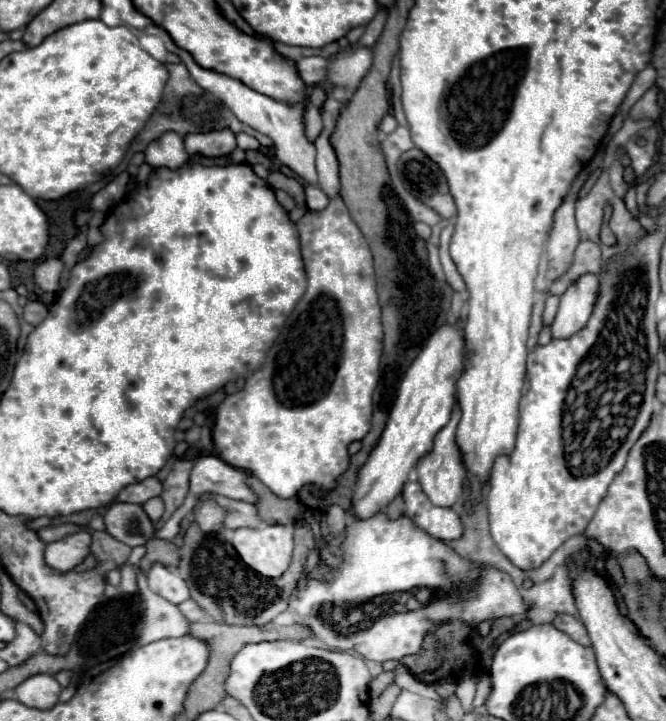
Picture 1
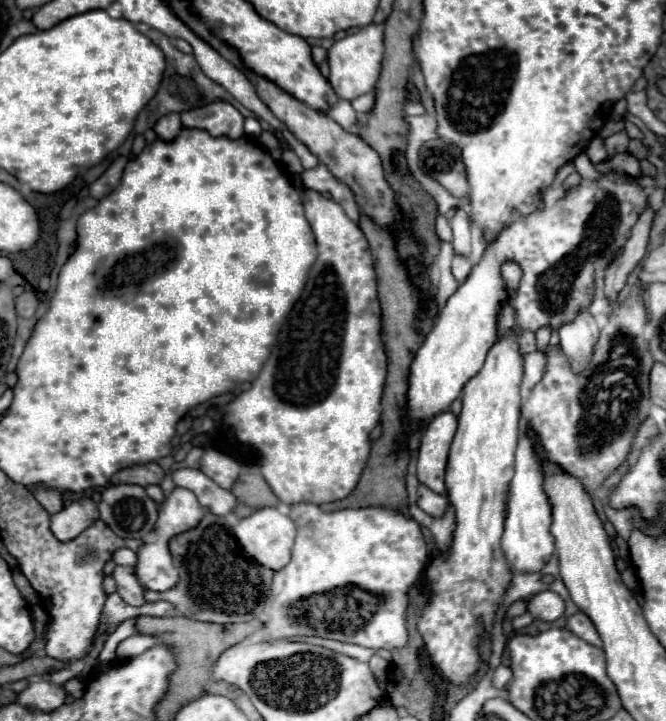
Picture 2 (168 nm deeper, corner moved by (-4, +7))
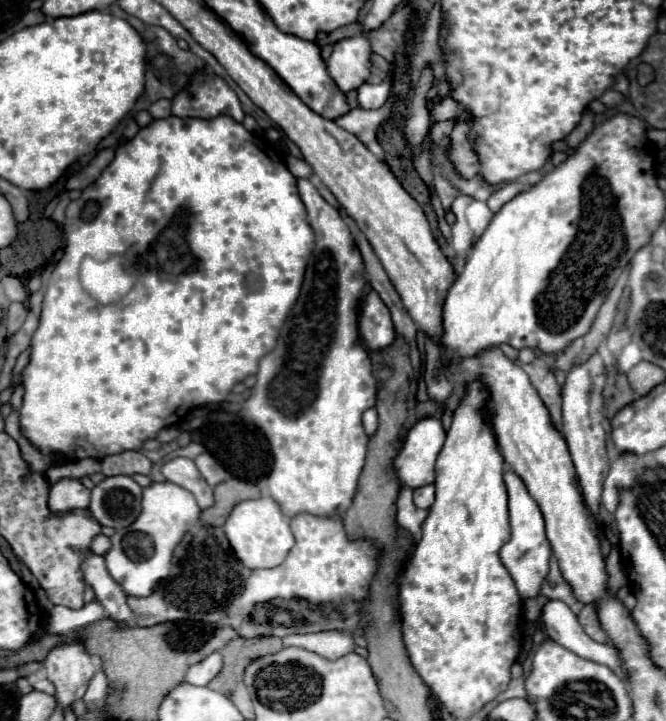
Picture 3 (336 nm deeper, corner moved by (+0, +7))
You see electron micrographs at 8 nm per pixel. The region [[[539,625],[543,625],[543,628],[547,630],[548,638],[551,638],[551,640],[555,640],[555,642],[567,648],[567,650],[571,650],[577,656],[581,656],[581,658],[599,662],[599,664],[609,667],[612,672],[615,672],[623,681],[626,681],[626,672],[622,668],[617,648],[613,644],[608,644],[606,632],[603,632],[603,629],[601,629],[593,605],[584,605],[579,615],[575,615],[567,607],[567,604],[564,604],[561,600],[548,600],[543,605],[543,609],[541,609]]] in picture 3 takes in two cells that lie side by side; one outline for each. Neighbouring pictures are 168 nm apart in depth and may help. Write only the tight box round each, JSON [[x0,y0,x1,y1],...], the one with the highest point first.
[[539,599,626,681],[577,605,608,644]]

